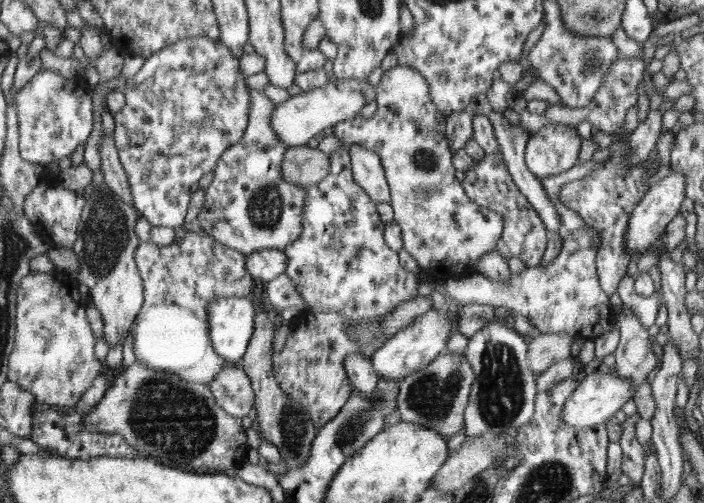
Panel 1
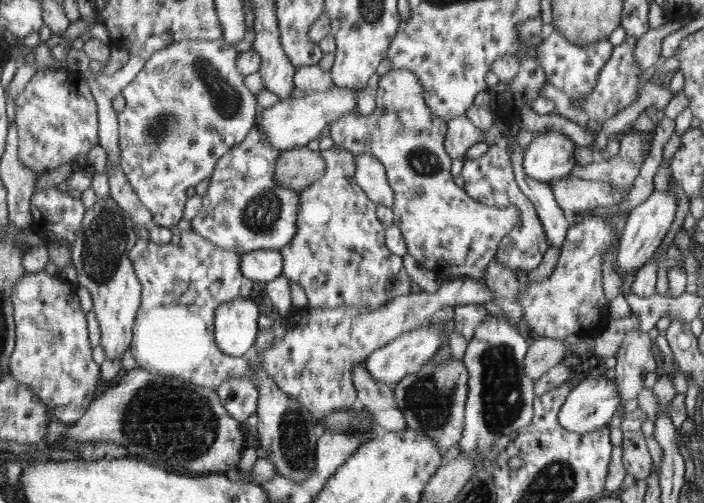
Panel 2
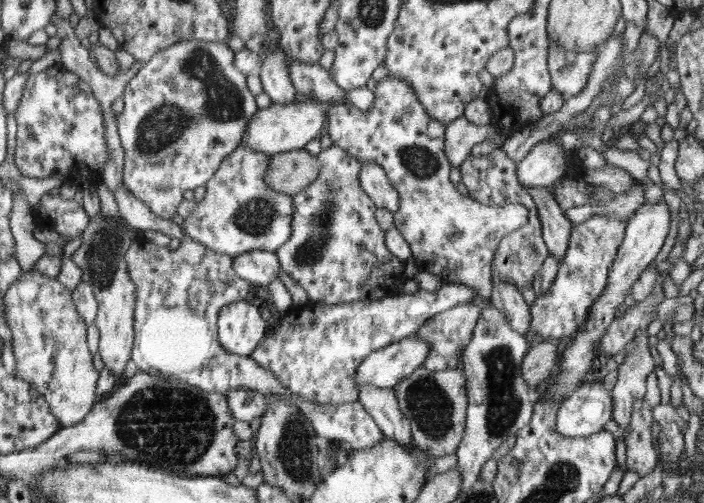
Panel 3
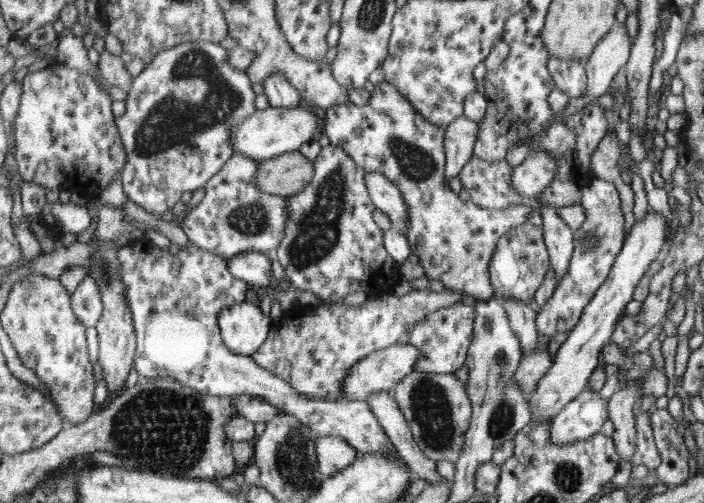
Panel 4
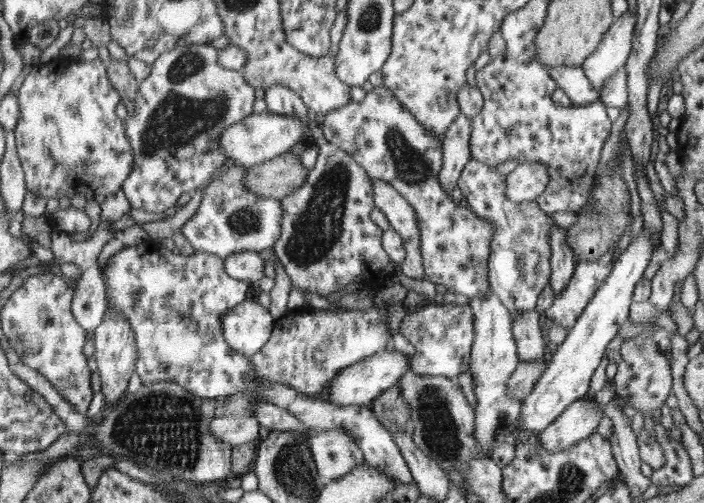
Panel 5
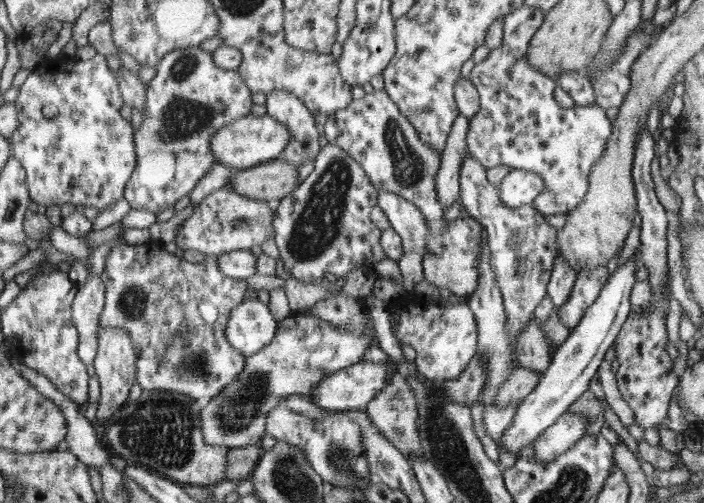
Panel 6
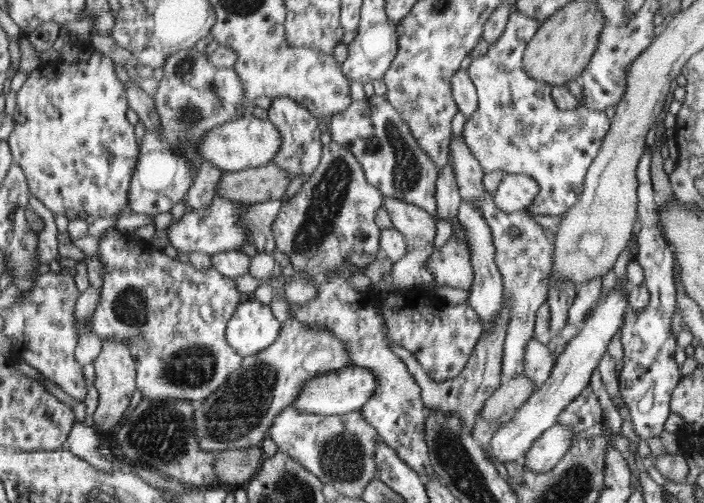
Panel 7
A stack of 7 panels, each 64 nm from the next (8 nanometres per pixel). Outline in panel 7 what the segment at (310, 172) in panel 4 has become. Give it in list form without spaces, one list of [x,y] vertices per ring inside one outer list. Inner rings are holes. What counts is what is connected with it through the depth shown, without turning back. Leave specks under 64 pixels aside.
[[[270,162],[265,166],[224,173],[213,195],[226,196],[240,204],[265,203],[284,197],[291,180],[284,168]]]

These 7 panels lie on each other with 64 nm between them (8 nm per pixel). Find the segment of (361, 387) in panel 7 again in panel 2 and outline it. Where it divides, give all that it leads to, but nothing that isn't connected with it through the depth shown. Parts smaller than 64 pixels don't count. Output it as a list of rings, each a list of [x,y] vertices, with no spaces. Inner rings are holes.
[[[434,324],[423,325],[413,332],[401,335],[393,343],[378,348],[378,351],[372,352],[365,361],[366,372],[370,372],[370,376],[376,378],[376,382],[384,382],[384,384],[394,387],[405,376],[420,371],[426,364],[430,363],[441,344],[441,335],[433,326]]]

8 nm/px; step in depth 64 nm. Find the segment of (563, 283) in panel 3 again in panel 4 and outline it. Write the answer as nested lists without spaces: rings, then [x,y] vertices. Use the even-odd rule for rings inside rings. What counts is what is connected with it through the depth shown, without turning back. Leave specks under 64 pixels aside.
[[[595,178],[590,186],[585,188],[581,205],[586,212],[586,220],[573,232],[574,250],[570,258],[569,272],[557,284],[554,295],[548,303],[545,303],[537,313],[538,333],[551,343],[552,336],[557,332],[569,334],[575,328],[584,308],[609,276],[625,241],[625,220],[614,183]]]

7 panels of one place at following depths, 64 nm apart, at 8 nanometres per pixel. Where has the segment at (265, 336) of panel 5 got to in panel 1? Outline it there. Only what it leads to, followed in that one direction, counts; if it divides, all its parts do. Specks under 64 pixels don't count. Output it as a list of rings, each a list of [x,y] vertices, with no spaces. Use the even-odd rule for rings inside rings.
[[[232,296],[210,304],[210,335],[227,362],[241,362],[254,334],[257,310],[249,297]]]

